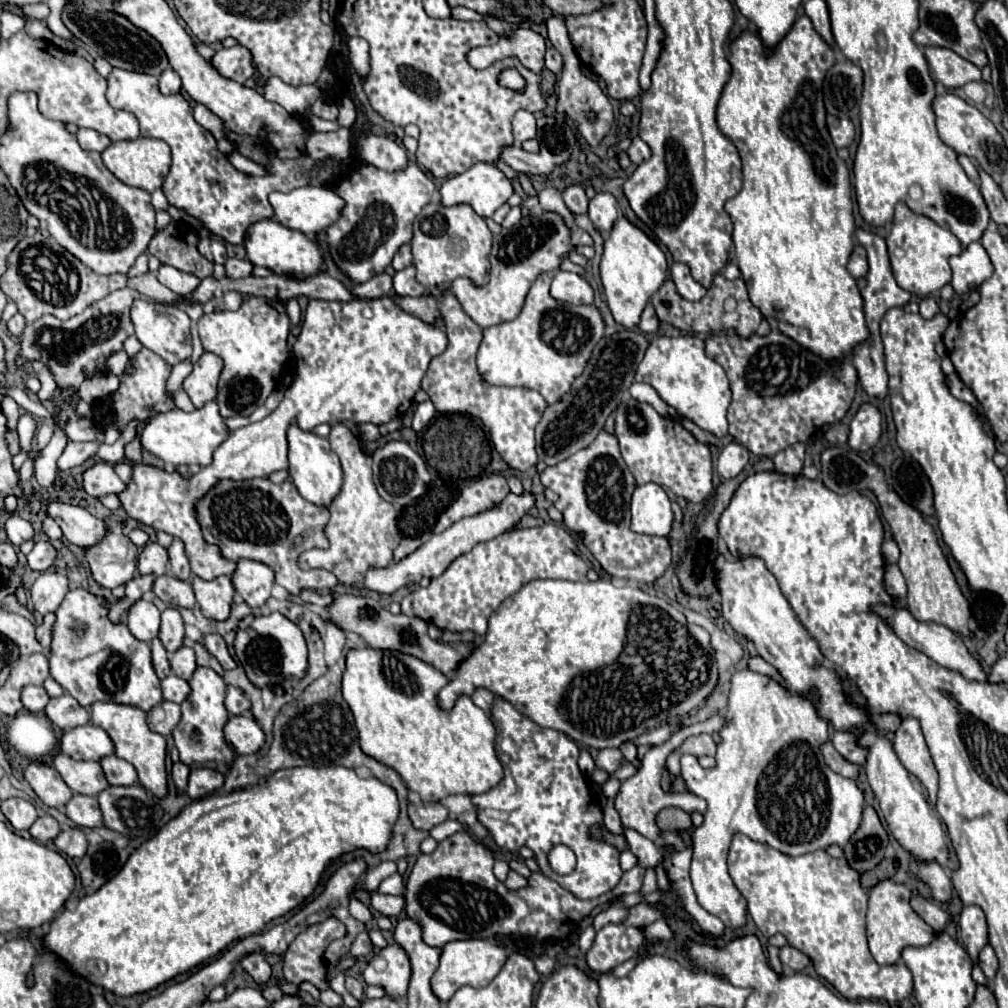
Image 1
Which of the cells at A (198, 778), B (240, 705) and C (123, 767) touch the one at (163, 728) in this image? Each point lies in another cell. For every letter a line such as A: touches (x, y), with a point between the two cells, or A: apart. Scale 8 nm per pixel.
A: apart
B: apart
C: apart

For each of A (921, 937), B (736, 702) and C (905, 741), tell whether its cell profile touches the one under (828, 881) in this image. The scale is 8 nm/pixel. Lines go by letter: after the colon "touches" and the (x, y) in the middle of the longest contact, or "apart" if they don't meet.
A: touches (867, 939)
B: touches (761, 842)
C: apart

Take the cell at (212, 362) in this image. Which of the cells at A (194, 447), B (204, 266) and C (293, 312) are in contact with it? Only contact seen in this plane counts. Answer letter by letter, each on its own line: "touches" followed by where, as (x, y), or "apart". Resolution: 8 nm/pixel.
A: touches (204, 404)
B: apart
C: apart

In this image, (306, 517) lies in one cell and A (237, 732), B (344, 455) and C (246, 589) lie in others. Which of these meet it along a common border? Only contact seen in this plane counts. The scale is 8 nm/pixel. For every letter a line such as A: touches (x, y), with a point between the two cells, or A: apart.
A: apart
B: touches (319, 546)
C: touches (262, 563)

